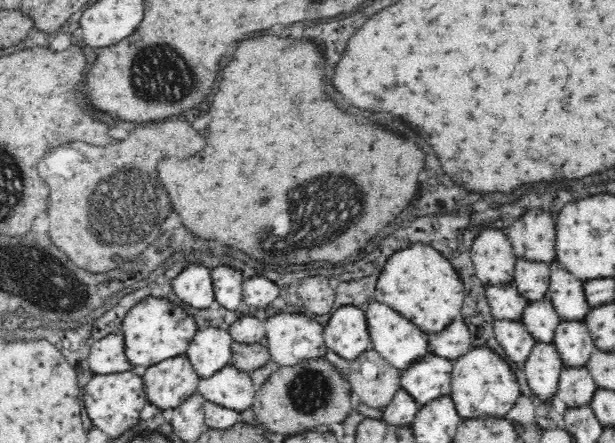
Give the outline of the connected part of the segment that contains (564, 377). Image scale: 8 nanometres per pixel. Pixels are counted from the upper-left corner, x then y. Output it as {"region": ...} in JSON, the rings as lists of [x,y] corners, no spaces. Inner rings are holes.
{"region":[[[563,367],[560,373],[560,398],[567,407],[579,408],[592,403],[592,397],[598,391],[598,385],[586,367]]]}

